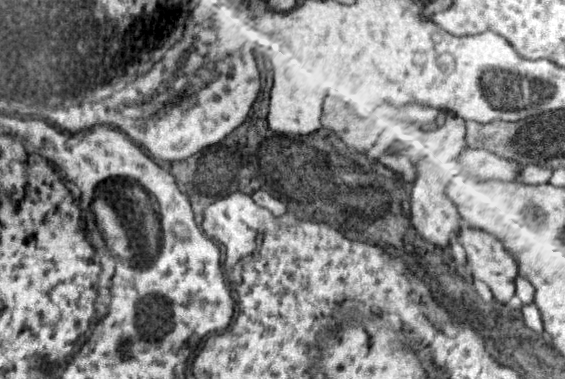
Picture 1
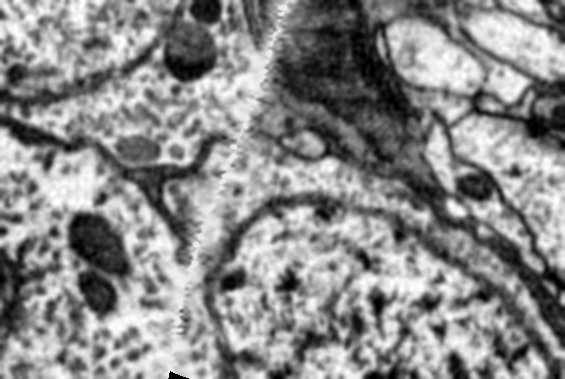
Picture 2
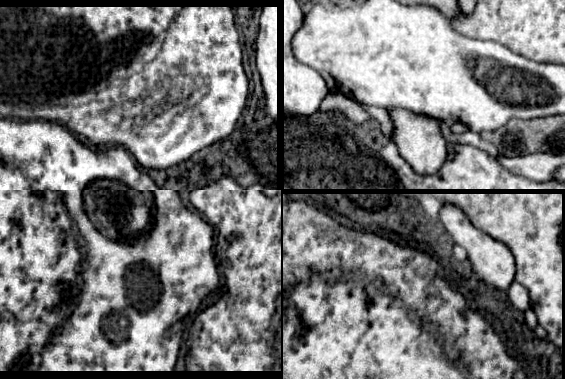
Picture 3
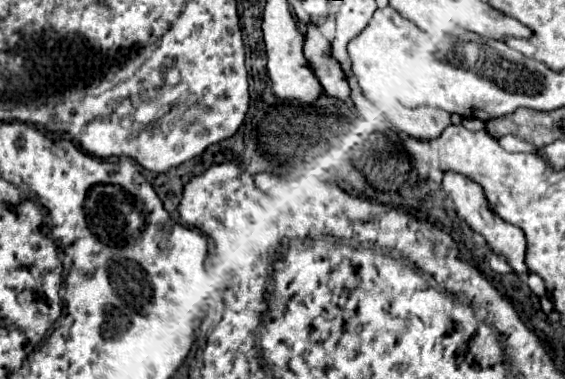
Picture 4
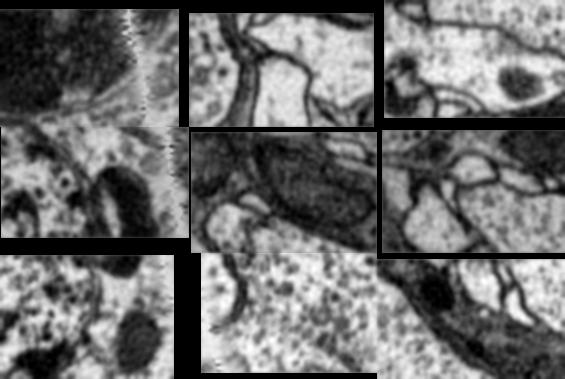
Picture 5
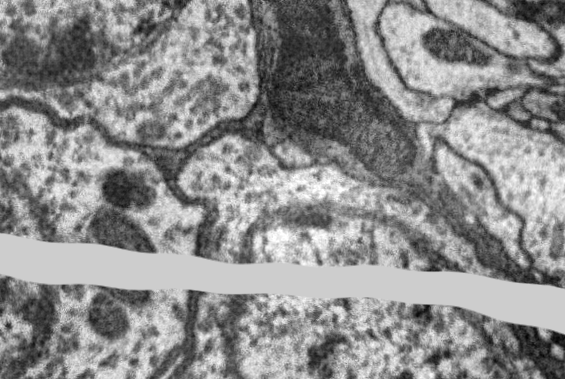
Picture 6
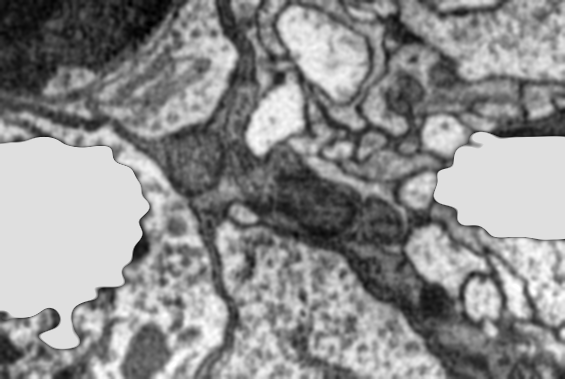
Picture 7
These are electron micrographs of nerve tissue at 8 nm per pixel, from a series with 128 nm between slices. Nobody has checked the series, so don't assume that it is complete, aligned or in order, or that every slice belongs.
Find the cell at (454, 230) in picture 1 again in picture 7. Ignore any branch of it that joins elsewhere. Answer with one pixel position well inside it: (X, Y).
(439, 262)

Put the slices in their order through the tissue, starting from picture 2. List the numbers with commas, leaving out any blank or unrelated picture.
2, 6, 4, 3, 1, 5, 7

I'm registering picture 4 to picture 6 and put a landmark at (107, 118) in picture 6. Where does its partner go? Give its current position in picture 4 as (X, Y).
(99, 137)

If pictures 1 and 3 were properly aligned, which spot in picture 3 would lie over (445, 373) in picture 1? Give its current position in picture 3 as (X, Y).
(435, 372)

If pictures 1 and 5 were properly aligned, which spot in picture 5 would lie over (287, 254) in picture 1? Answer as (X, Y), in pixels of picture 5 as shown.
(281, 248)

